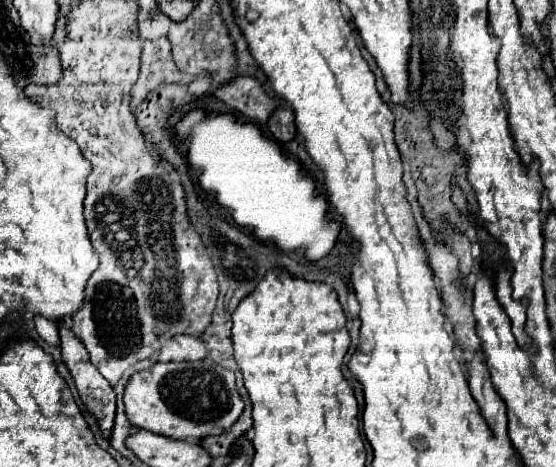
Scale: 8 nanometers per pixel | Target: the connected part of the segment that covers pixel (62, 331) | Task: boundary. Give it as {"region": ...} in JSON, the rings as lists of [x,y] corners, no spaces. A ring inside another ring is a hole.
{"region":[[[61,320],[59,324],[59,350],[61,350],[61,356],[65,360],[65,364],[69,366],[71,374],[73,374],[73,380],[77,384],[77,390],[79,390],[79,396],[81,396],[81,402],[87,406],[87,410],[97,418],[99,422],[99,428],[103,432],[105,438],[111,436],[111,428],[113,428],[113,420],[115,420],[115,392],[111,388],[111,384],[99,374],[99,370],[95,370],[95,366],[89,362],[89,354],[87,354],[87,348],[83,346],[83,342],[73,334],[73,330]]]}

